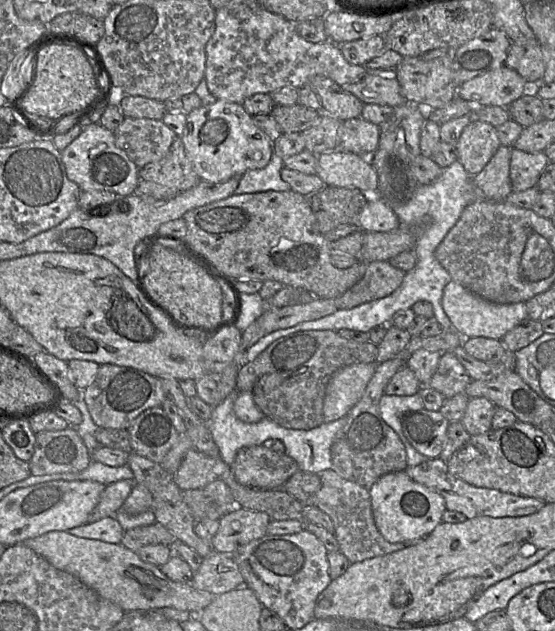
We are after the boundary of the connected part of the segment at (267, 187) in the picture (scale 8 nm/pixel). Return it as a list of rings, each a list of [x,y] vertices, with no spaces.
[[[272,151],[268,165],[262,169],[246,171],[233,194],[291,190],[290,185],[281,178],[280,173],[283,166],[283,159]]]

